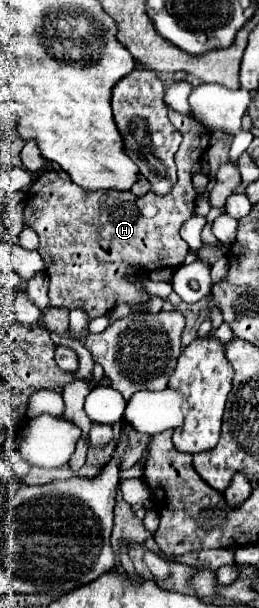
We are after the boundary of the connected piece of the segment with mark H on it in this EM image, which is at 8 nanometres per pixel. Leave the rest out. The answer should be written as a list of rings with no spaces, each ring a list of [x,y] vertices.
[[[169,110],[169,120],[175,124],[175,128],[183,134],[183,142],[177,150],[177,168],[179,168],[179,180],[173,186],[173,190],[167,196],[157,196],[153,192],[147,192],[141,198],[135,198],[131,192],[87,192],[81,186],[73,184],[67,172],[63,170],[47,170],[41,172],[41,176],[35,178],[35,182],[29,188],[25,210],[23,210],[23,222],[27,228],[33,228],[39,236],[39,254],[45,260],[45,274],[49,276],[49,298],[51,306],[55,308],[67,308],[67,310],[85,310],[89,318],[103,316],[107,310],[111,310],[117,304],[127,304],[135,312],[143,314],[147,312],[147,304],[151,296],[136,290],[127,284],[127,268],[141,268],[141,270],[159,270],[159,268],[177,268],[185,262],[189,254],[187,242],[179,236],[179,228],[193,216],[195,208],[195,188],[191,184],[191,176],[195,172],[195,166],[199,166],[203,152],[209,148],[209,132],[193,120],[193,116],[183,116],[175,110]]]

